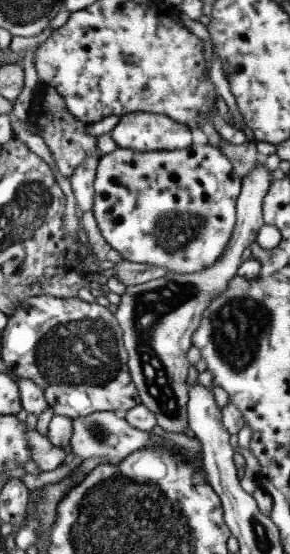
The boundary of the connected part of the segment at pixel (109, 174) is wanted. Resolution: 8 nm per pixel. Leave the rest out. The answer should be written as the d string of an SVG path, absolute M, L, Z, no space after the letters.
M191 144L185 149L173 149L167 151L136 152L133 149L117 148L113 152L101 155L96 167L96 178L94 179L94 204L92 212L98 221L98 228L105 242L117 253L121 254L123 260L140 264L163 267L171 273L195 273L206 267L211 267L220 257L236 226L236 201L241 191L242 176L234 172L232 163L223 152L210 144Z

